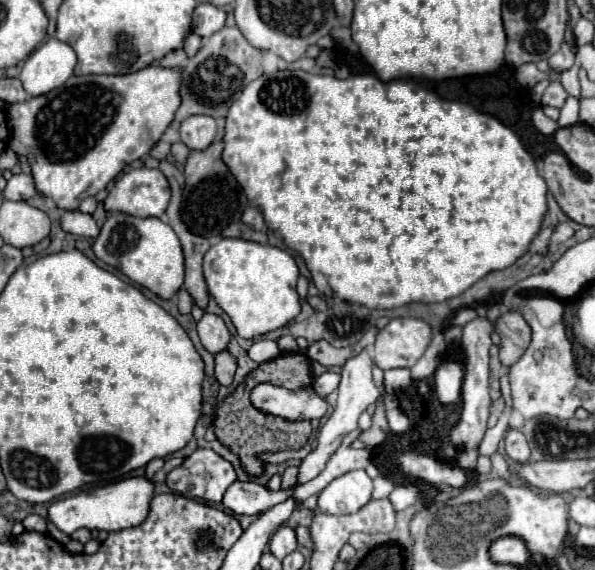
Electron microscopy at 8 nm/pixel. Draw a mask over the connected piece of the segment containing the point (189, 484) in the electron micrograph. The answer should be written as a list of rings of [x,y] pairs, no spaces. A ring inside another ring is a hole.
[[[197,448],[181,466],[169,472],[167,486],[189,498],[205,502],[221,502],[225,490],[237,480],[231,462],[213,450]]]

